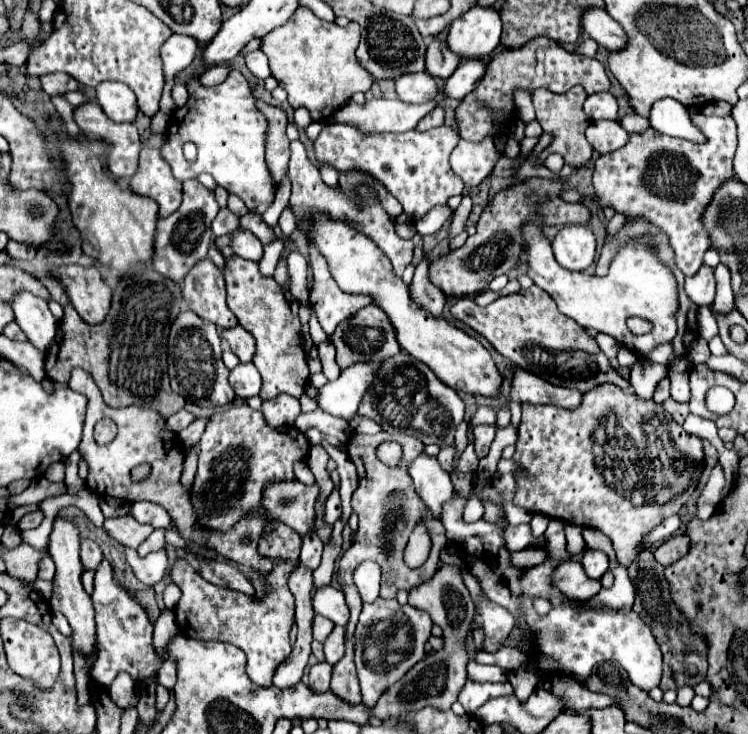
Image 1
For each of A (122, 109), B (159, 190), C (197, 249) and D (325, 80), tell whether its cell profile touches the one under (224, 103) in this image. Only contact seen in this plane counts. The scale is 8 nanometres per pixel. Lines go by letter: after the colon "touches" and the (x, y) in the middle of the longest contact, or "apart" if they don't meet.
A: apart
B: touches (169, 165)
C: touches (188, 179)
D: apart

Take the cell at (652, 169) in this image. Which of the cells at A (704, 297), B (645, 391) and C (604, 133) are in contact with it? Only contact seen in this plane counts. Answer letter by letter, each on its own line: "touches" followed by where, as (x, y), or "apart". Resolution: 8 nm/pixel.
A: touches (695, 272)
B: apart
C: touches (617, 149)

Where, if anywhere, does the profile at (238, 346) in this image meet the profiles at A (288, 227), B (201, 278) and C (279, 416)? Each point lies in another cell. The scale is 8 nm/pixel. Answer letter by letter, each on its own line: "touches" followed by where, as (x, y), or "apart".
A: apart
B: touches (228, 327)
C: apart

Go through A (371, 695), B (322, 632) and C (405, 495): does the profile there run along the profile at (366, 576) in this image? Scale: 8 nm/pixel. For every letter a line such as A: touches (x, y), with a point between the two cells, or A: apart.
A: touches (371, 601)
B: apart
C: touches (380, 577)

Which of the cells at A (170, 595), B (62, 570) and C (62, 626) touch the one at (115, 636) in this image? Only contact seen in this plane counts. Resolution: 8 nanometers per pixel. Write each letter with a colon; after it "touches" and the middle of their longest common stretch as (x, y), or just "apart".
A: apart
B: touches (94, 623)
C: apart

